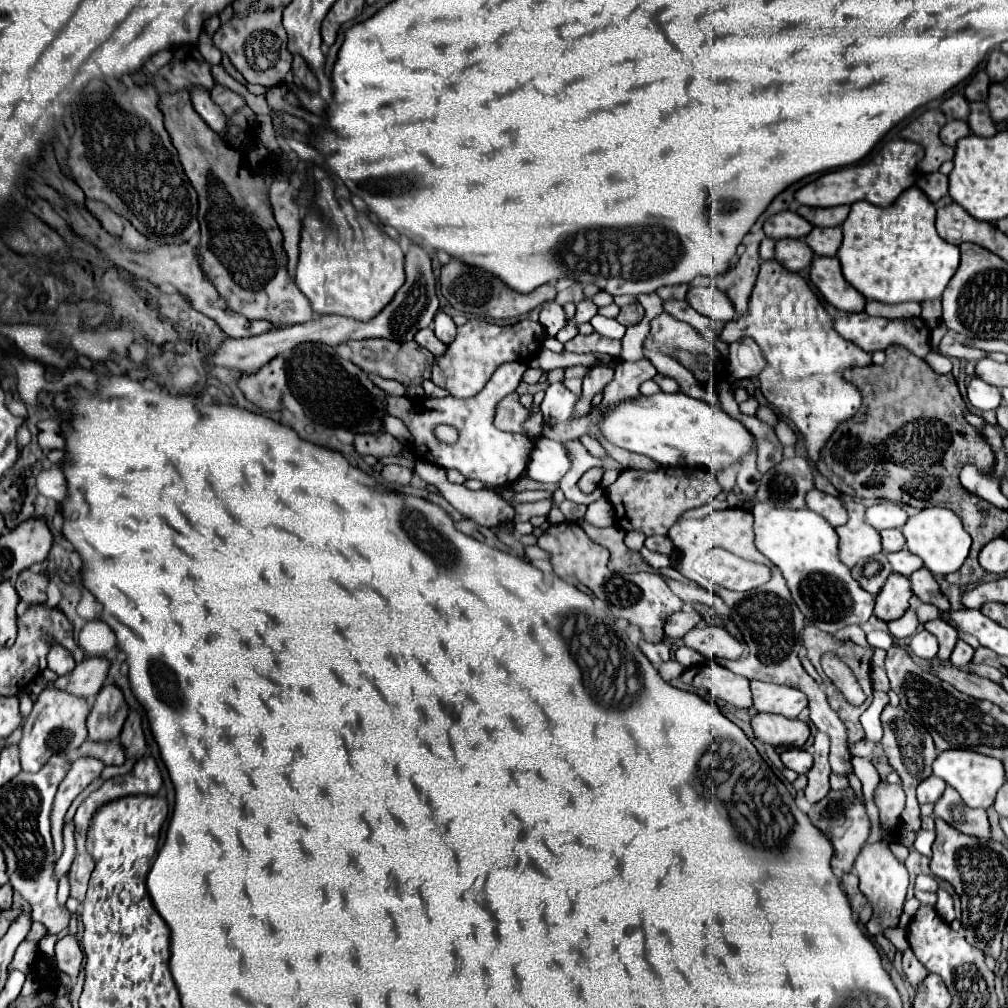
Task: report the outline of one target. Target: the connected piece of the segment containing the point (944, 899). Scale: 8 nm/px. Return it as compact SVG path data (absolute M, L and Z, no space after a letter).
M939 889L937 891L937 905L935 905L935 909L937 909L937 913L947 921L947 923L951 923L955 919L955 909L953 898L947 891L943 891L943 889Z

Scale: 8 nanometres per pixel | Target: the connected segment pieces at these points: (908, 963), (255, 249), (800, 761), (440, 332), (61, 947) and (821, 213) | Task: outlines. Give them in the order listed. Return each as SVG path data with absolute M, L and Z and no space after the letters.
M907 949L902 956L902 967L907 975L907 981L911 983L911 987L917 991L919 985L925 981L925 977L929 975L929 971L919 963L919 959L913 955L911 949Z
M175 91L175 93L161 93L159 95L159 109L165 119L165 129L179 151L179 159L183 163L183 171L189 177L191 185L199 195L199 225L201 225L201 241L199 241L199 257L205 275L217 287L221 297L227 305L245 315L247 319L265 319L273 325L295 325L305 323L315 317L311 311L307 297L297 289L293 279L287 271L287 253L283 249L283 235L273 219L269 205L257 197L257 191L265 193L265 181L261 177L253 177L253 171L247 165L247 159L241 151L231 149L229 145L221 143L219 137L207 127L207 123L197 115L191 105L189 91Z
M787 749L781 753L781 761L785 767L793 769L795 773L807 773L813 763L813 755L805 749Z
M439 311L435 315L435 335L437 335L437 339L441 339L445 345L449 345L455 339L455 333L457 333L457 325L453 323L453 319L447 313Z
M67 935L61 941L57 941L55 963L57 963L59 971L63 971L65 975L71 977L71 981L77 979L77 975L81 971L81 963L83 963L83 951L73 935Z
M841 205L841 207L829 207L829 209L819 209L819 207L799 207L797 209L799 215L803 215L809 223L813 223L815 227L839 227L847 215L849 215L849 207Z

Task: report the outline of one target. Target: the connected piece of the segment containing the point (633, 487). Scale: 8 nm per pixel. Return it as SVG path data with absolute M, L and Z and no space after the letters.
M659 467L657 471L639 471L639 469L625 469L617 477L615 483L611 483L605 489L607 499L613 503L615 509L615 523L625 531L639 531L647 537L651 535L667 535L669 527L689 509L707 505L711 499L715 499L721 493L721 487L717 483L717 477L709 473L707 469L691 469L691 467Z

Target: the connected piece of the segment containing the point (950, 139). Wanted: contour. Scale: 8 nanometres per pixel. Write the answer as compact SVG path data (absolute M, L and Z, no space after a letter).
M949 121L943 129L941 129L941 141L943 143L947 143L947 145L951 145L951 147L955 147L955 143L959 141L959 139L963 139L965 135L969 135L971 133L971 129L969 129L969 125L967 125L967 121Z

